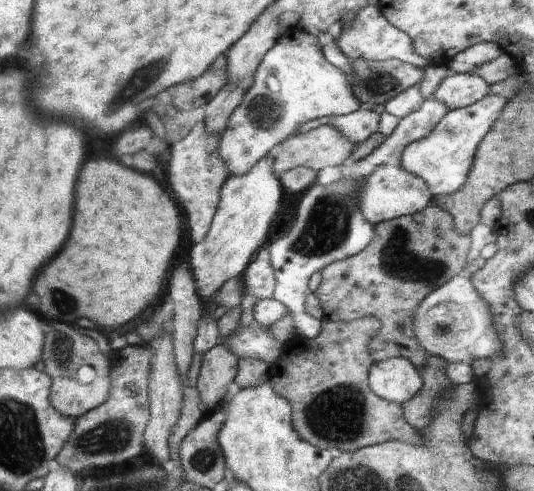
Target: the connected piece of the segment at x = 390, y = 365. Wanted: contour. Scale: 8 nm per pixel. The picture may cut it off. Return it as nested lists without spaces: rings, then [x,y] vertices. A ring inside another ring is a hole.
[[[400,357],[375,363],[369,372],[368,384],[378,398],[397,405],[411,400],[423,386],[413,364]]]

